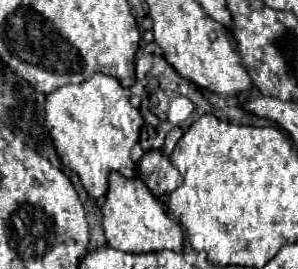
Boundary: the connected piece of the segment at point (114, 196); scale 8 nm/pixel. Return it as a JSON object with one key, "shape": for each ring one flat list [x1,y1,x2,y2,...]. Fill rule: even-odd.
{"shape":[[110,173,106,201,102,205,102,229,110,247,124,253,150,253,170,249,174,253,182,251,182,231,176,221,172,221,152,195,152,191,140,181,140,177,122,177,120,173]]}

